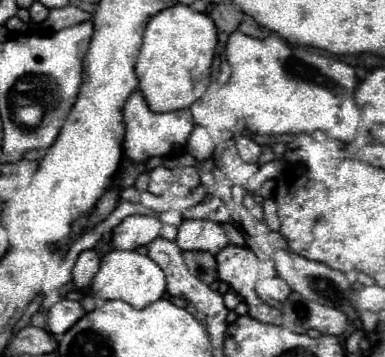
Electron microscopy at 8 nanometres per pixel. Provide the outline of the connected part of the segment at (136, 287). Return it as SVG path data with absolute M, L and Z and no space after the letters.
M110 250L102 258L102 266L92 280L90 294L104 300L124 300L134 308L144 308L164 296L166 280L162 268L152 262L148 256L138 254L136 250Z

